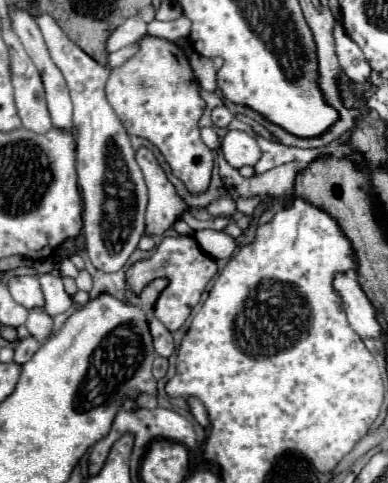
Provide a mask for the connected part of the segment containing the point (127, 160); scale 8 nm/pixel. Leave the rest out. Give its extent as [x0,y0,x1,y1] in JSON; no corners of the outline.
[42,30,148,272]

